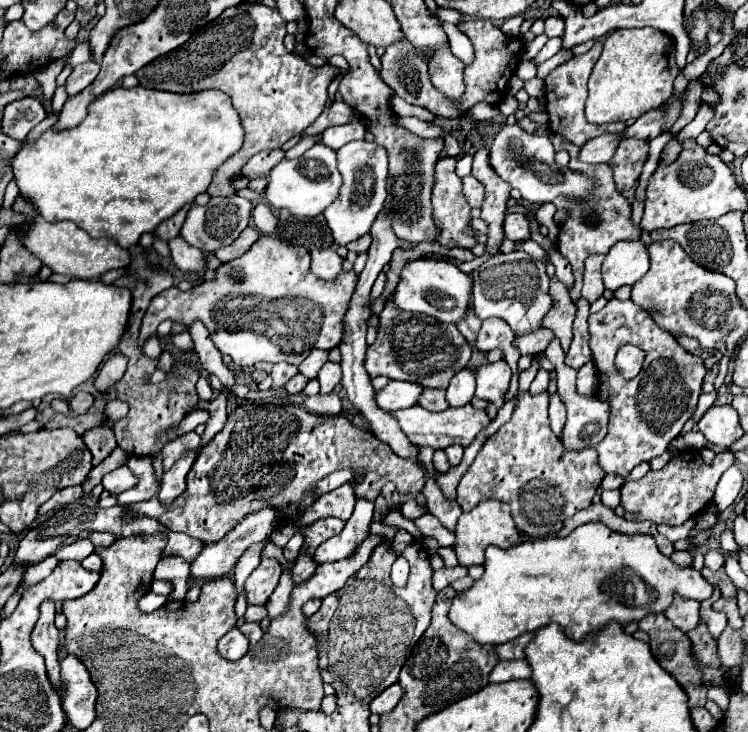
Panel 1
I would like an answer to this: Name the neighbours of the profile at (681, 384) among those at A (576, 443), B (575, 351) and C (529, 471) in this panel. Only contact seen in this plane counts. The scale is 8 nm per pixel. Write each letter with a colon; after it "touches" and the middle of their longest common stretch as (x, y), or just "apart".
A: touches (608, 418)
B: touches (590, 337)
C: touches (598, 461)

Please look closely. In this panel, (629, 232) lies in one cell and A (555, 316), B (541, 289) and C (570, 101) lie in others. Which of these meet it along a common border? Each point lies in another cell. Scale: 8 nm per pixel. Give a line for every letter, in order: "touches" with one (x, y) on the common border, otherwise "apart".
A: touches (570, 296)
B: apart
C: touches (566, 138)

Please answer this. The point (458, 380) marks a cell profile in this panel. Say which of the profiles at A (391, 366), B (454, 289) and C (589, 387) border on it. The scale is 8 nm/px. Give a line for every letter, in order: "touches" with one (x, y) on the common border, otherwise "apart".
A: touches (453, 376)
B: apart
C: apart

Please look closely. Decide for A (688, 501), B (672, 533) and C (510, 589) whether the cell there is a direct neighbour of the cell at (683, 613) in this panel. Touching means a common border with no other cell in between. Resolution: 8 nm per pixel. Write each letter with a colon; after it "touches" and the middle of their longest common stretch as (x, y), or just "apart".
A: apart
B: apart
C: touches (681, 596)

